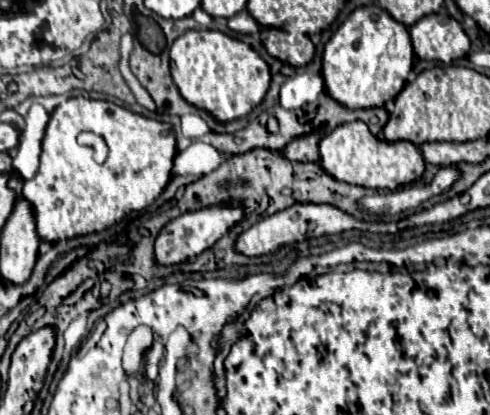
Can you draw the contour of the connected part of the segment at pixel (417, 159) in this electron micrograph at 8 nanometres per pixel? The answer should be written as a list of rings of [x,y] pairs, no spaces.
[[[362,121],[344,123],[320,141],[320,165],[324,167],[324,171],[328,171],[332,177],[340,181],[360,185],[360,187],[390,189],[390,191],[422,179],[426,169],[426,163],[418,145],[410,141],[396,141],[396,143],[378,141],[370,133],[368,125]]]

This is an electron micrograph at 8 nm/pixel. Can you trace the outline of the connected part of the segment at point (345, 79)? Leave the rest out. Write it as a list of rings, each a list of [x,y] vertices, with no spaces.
[[[374,3],[354,9],[326,43],[322,79],[328,95],[348,109],[384,107],[386,101],[394,99],[402,91],[412,71],[412,63],[414,49],[408,29]]]

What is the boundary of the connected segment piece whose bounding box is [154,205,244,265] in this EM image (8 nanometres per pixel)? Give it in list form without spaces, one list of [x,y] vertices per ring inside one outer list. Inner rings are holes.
[[[206,207],[206,209],[198,209],[192,213],[184,213],[176,219],[172,219],[156,237],[154,243],[154,257],[158,265],[178,265],[184,261],[190,261],[194,257],[198,257],[202,251],[210,249],[234,223],[238,223],[242,219],[242,207]]]

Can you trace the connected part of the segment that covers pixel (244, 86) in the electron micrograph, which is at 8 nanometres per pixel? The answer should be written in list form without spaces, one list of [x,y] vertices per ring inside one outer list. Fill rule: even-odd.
[[[192,29],[174,41],[170,47],[170,73],[182,99],[206,111],[218,123],[246,117],[262,103],[270,85],[270,69],[250,45],[210,29]]]

